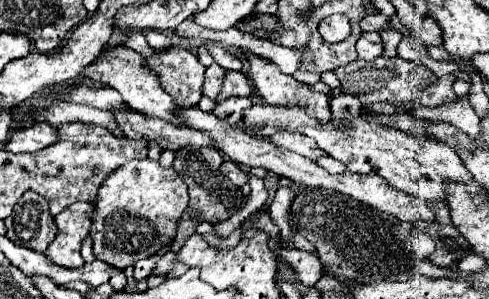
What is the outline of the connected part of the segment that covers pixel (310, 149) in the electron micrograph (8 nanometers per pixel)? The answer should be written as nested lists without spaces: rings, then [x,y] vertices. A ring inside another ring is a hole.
[[[277,132],[269,138],[275,146],[283,148],[283,150],[291,150],[297,152],[313,162],[317,162],[321,156],[325,156],[325,152],[315,144],[315,140],[303,136],[303,134],[295,134],[295,132]]]

